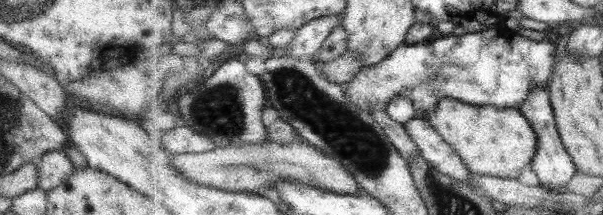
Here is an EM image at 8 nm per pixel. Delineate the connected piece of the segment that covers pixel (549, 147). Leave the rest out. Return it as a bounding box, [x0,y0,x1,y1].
[519,86,578,192]

